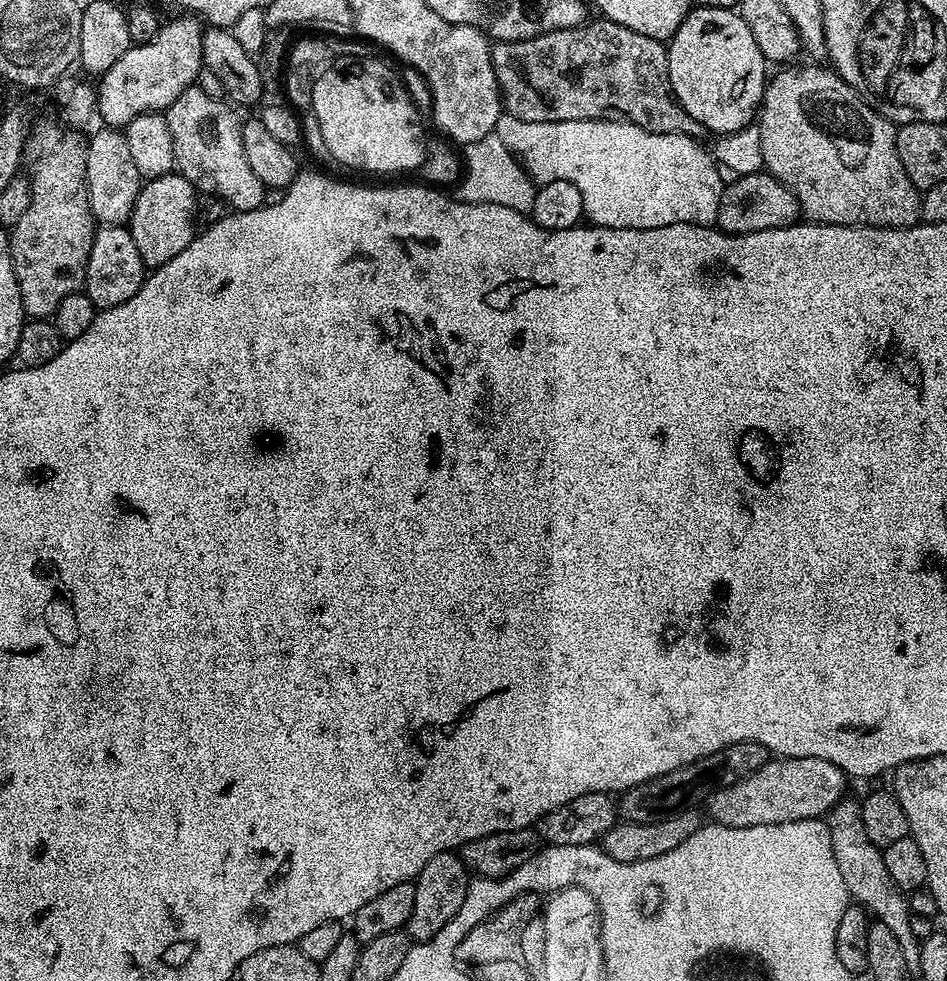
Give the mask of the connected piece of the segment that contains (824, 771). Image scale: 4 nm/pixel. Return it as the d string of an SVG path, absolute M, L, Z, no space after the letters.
M786 756L770 758L762 770L754 770L750 778L717 787L707 797L708 812L713 821L731 828L770 826L799 820L819 820L845 799L846 777L838 766L822 758Z

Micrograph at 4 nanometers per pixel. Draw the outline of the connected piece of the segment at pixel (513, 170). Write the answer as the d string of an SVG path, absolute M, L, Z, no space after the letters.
M493 134L463 149L462 179L456 190L455 199L461 204L493 204L528 214L535 205L537 185L514 153Z

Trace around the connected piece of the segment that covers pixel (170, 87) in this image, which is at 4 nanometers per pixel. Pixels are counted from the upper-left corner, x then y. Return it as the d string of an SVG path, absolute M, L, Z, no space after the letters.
M180 14L177 20L163 25L159 36L150 44L137 44L126 50L110 70L106 70L100 84L99 117L107 127L122 130L134 118L147 112L163 113L187 88L197 83L204 67L204 38L206 28L195 15Z

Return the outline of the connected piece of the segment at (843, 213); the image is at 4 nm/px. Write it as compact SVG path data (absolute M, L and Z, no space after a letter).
M812 64L809 68L796 68L785 76L776 76L767 81L762 107L758 113L758 127L760 129L760 149L764 154L764 168L776 179L787 184L796 199L800 202L803 215L809 221L818 224L846 224L849 226L863 226L865 228L911 228L922 220L922 196L910 182L902 162L898 158L896 149L896 128L891 120L879 116L875 110L868 105L859 92L849 86L831 67L819 68Z

